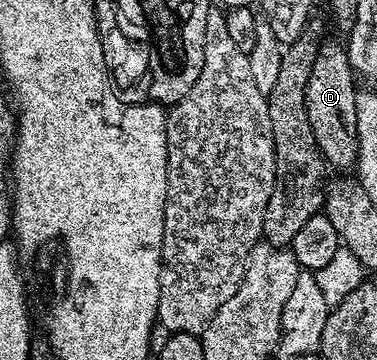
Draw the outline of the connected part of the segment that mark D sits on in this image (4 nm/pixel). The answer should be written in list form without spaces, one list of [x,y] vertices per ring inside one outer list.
[[[343,42],[320,43],[318,53],[314,57],[314,67],[310,69],[310,81],[306,81],[306,113],[310,117],[310,129],[314,133],[316,148],[329,168],[337,167],[344,171],[355,168],[358,157],[358,129],[356,128],[356,96],[358,94],[357,80],[350,61],[348,48]]]

